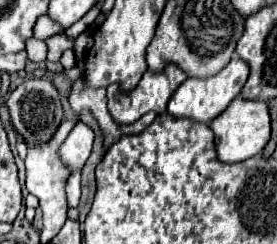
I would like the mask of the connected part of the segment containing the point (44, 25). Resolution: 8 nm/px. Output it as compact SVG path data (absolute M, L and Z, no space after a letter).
M41 16L41 18L37 20L33 32L35 32L35 36L37 36L39 40L47 40L47 38L51 38L51 36L55 36L55 34L61 34L63 28L61 28L59 24L55 24L49 16Z

